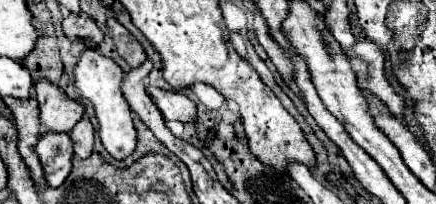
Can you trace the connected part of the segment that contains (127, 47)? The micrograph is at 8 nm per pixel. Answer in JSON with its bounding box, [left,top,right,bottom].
[106,18,146,66]

